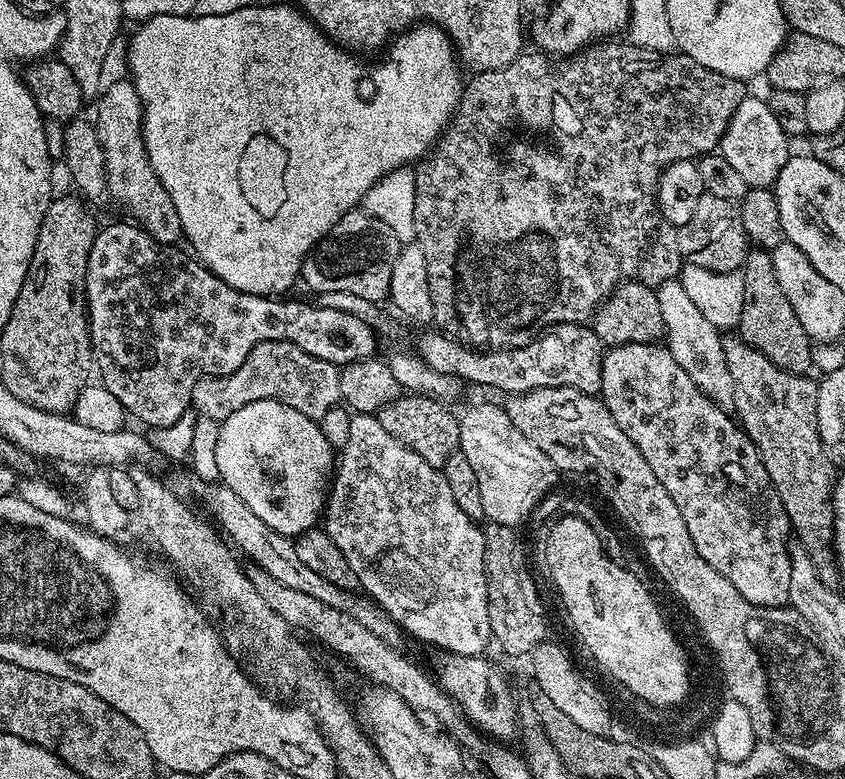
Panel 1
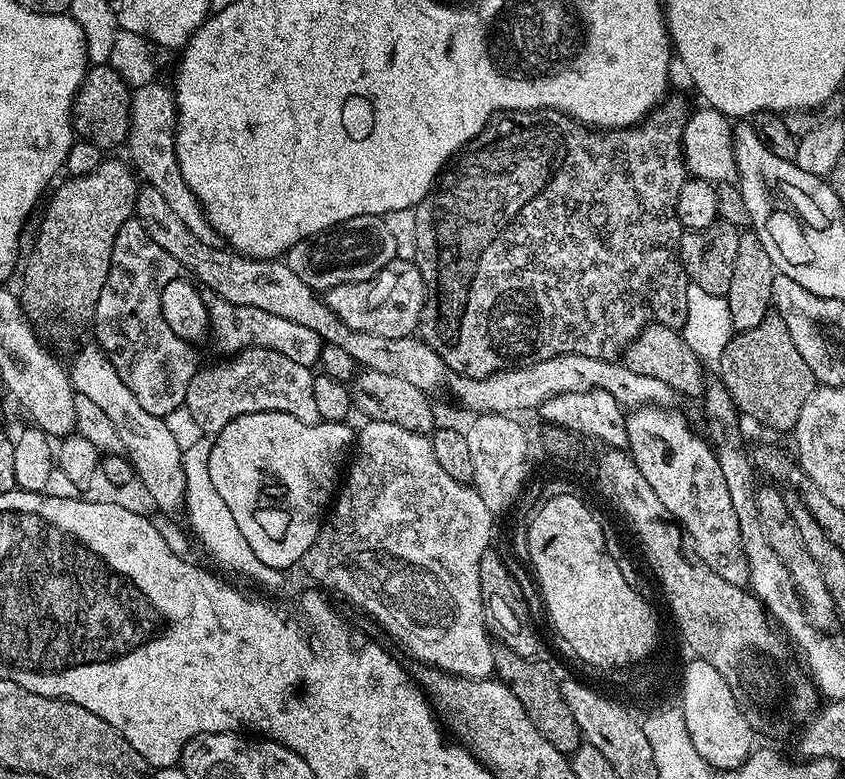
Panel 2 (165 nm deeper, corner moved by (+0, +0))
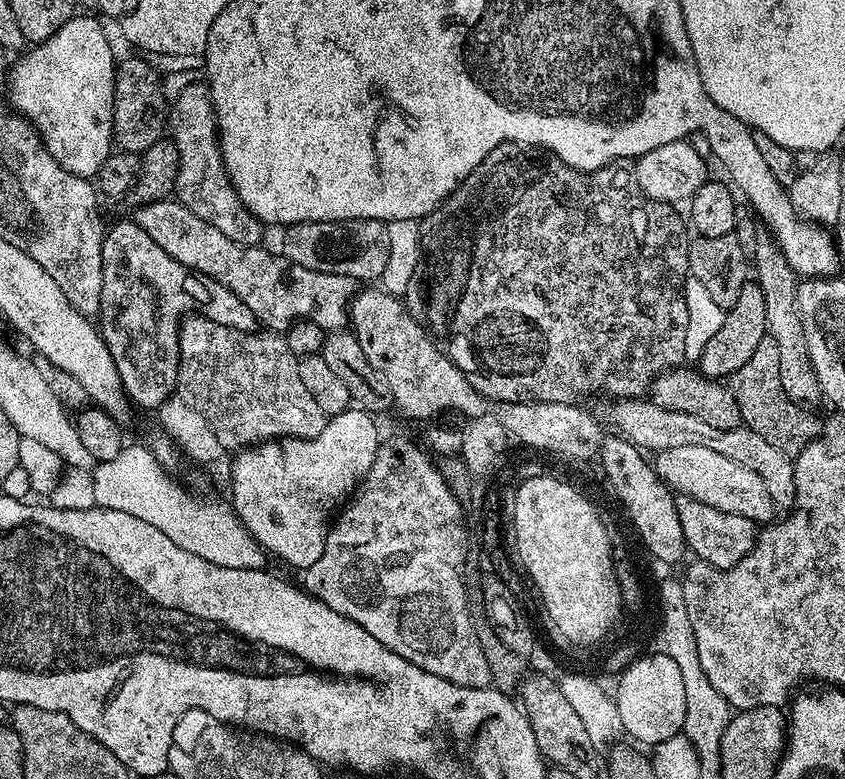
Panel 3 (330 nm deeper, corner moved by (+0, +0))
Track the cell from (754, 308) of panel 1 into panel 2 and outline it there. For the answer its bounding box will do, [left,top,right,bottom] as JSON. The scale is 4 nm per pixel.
[718,314,818,432]

